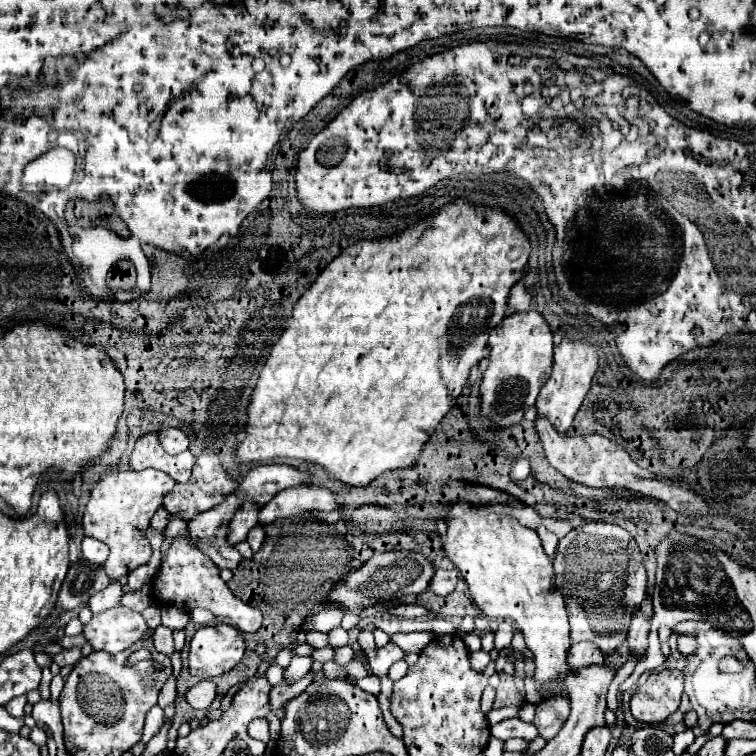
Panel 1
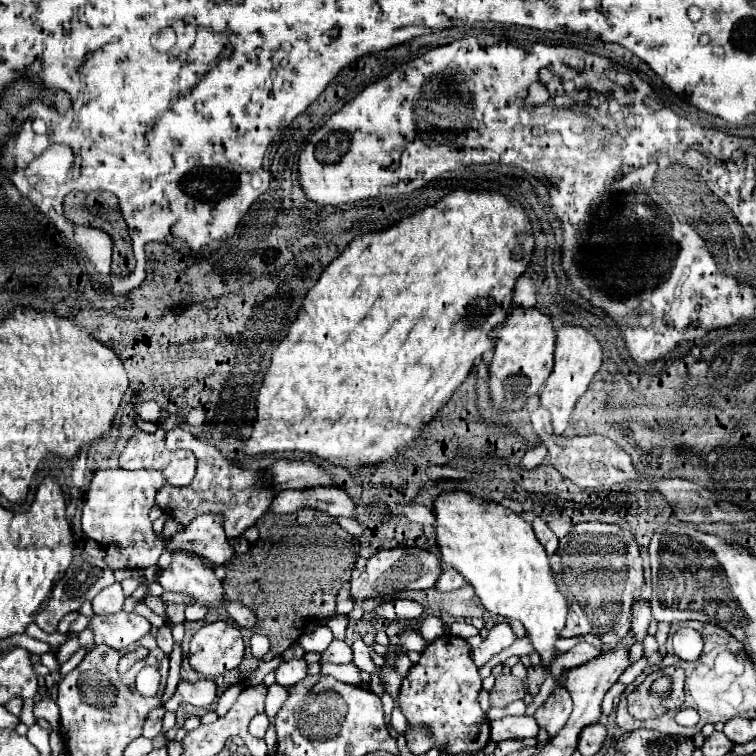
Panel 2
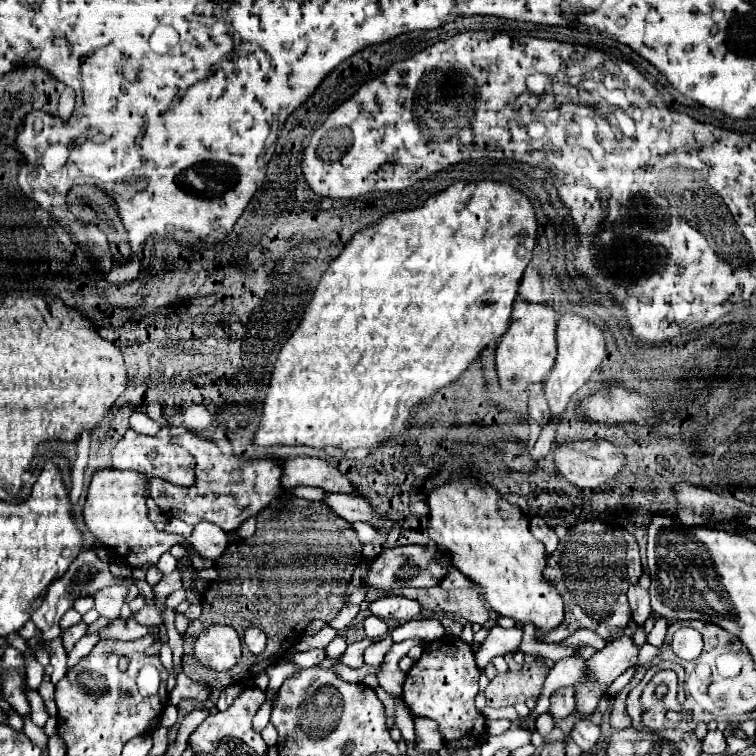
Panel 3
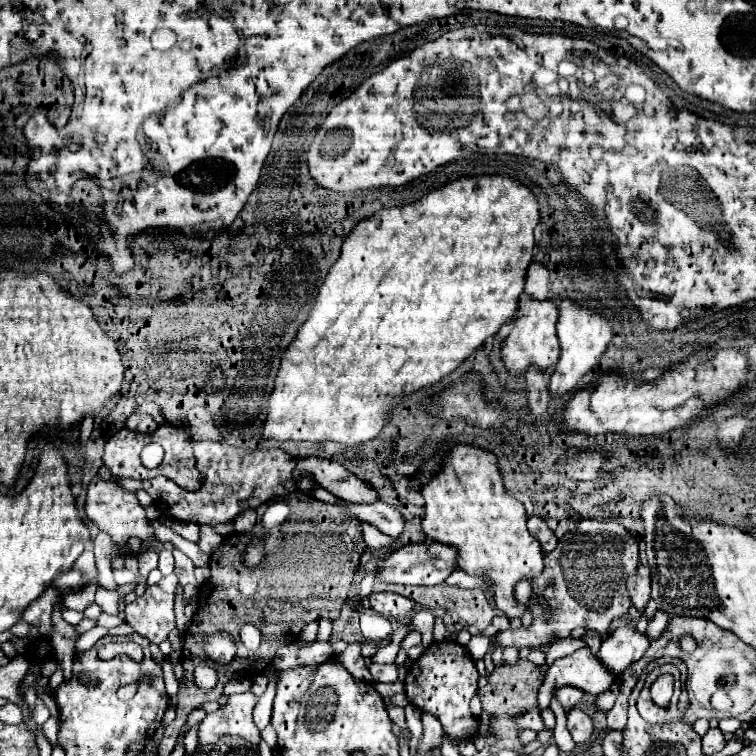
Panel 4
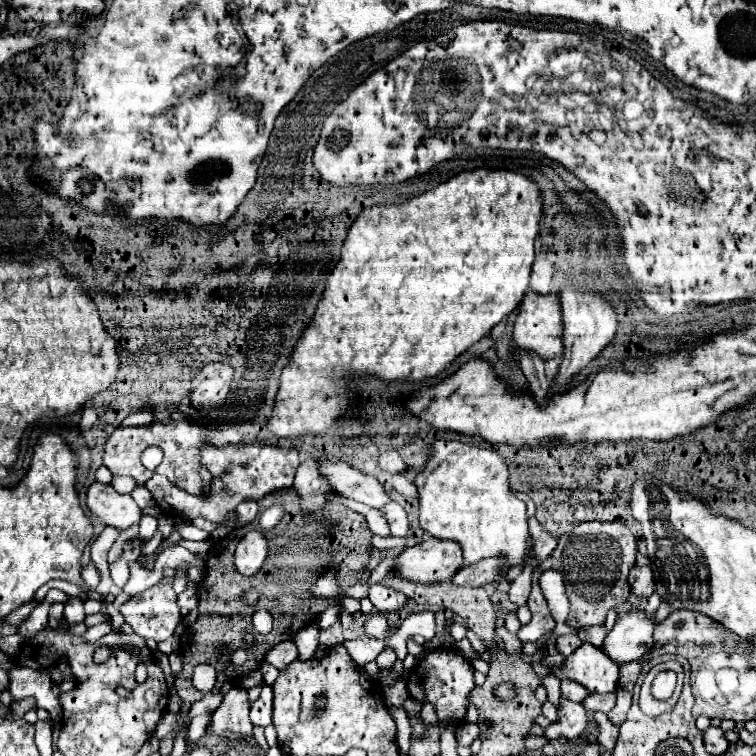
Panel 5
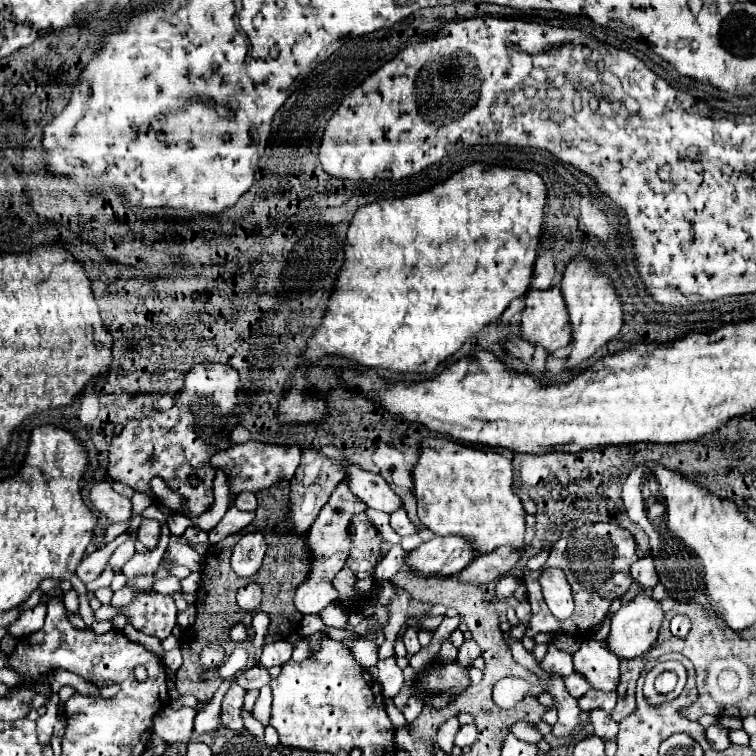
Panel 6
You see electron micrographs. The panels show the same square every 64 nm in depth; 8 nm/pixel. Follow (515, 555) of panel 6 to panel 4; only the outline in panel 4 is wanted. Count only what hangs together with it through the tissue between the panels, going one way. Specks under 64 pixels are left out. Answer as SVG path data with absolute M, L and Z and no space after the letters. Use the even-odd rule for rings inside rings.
M456 568L456 570L448 576L446 584L450 584L450 586L460 586L460 588L476 588L476 586L482 584L482 578L480 578L480 576L472 576L472 574L464 572L462 568Z

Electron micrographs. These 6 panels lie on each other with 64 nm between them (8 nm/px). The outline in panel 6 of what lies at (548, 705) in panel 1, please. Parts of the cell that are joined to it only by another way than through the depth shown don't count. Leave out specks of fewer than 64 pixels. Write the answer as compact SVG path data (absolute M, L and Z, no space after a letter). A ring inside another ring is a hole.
M572 672L570 676L566 676L566 688L568 688L568 692L570 692L574 698L580 698L580 696L584 696L584 694L588 692L590 684L588 684L588 680L586 680L582 674Z

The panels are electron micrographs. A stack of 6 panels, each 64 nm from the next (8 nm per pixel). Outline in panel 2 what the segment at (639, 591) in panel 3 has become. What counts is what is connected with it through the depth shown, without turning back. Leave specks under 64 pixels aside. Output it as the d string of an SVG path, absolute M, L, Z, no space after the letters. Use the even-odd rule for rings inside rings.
M638 598L632 606L632 632L638 640L642 640L648 632L648 624L650 624L650 604L644 598Z

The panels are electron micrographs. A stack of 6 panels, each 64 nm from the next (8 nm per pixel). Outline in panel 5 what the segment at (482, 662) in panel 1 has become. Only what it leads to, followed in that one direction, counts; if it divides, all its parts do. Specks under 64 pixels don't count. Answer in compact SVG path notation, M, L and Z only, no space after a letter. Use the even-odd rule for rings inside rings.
M584 522L558 538L556 550L542 564L542 570L554 568L564 574L570 598L566 624L574 630L604 624L606 612L622 604L630 594L628 572L636 564L636 536L620 522ZM540 572L532 574L532 592L528 598L528 608L532 612L532 620L518 630L518 636L522 642L536 642L546 632L554 630L554 626L556 626L556 622L548 610L548 604L542 596L542 590L538 586L538 576L540 576Z

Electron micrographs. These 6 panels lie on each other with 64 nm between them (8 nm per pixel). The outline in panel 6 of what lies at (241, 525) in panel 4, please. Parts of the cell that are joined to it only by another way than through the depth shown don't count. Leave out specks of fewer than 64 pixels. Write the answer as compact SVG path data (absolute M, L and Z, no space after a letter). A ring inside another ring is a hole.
M242 492L232 502L238 510L256 510L256 496L252 492Z

